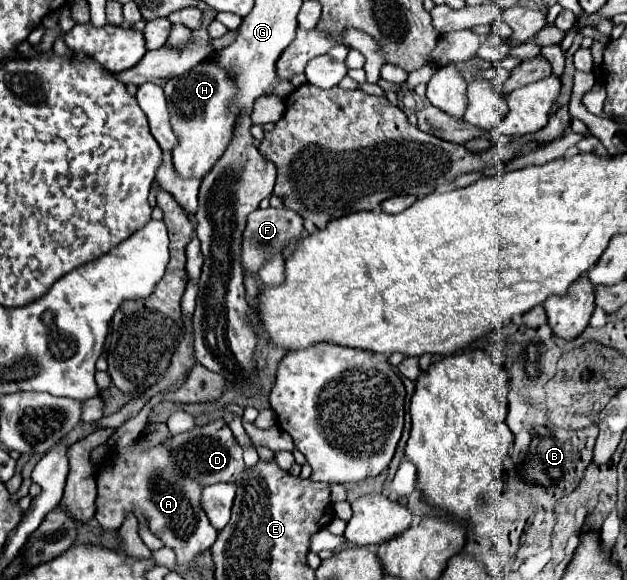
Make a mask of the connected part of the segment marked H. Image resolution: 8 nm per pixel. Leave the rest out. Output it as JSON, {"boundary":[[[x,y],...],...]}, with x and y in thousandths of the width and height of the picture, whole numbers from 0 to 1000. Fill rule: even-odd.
{"boundary":[[[330,103],[314,110],[292,131],[273,134],[263,145],[263,169],[273,197],[273,217],[282,231],[282,252],[276,255],[276,286],[289,307],[324,307],[343,279],[362,259],[378,207],[378,190],[365,186],[365,172],[375,166],[372,134]]]}

